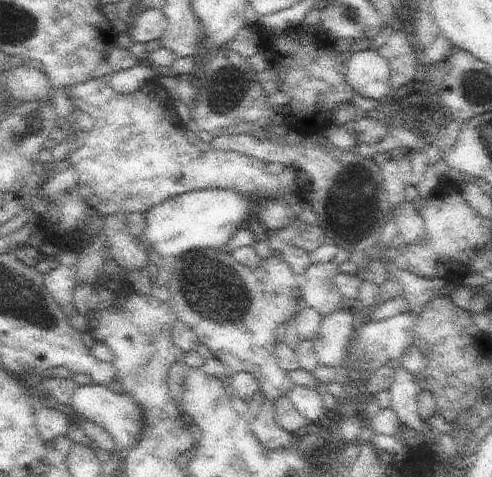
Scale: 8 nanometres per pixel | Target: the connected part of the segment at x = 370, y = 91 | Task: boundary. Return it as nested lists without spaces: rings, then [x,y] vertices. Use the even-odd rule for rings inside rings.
[[[364,50],[352,54],[346,64],[345,80],[355,90],[356,94],[374,98],[377,101],[388,100],[391,94],[391,68],[378,51]]]

